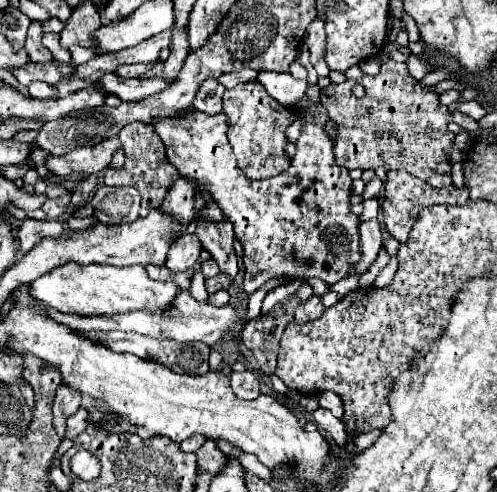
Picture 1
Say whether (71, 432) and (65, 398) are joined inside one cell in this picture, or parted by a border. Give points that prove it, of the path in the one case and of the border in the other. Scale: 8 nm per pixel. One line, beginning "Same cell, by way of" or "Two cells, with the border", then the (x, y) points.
Two cells, with the border (65, 437), (65, 423), (68, 421), (68, 418), (70, 416), (73, 416), (73, 413), (76, 413), (77, 409), (80, 409), (81, 407)

